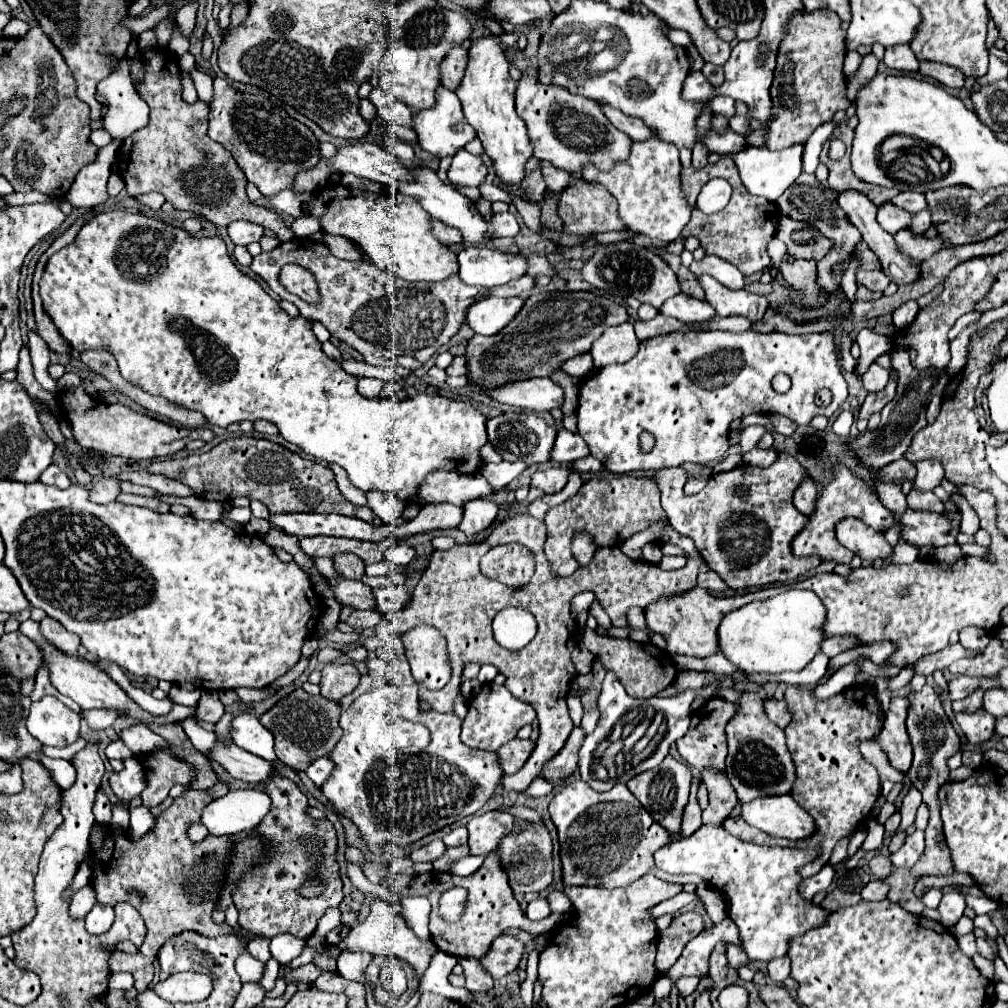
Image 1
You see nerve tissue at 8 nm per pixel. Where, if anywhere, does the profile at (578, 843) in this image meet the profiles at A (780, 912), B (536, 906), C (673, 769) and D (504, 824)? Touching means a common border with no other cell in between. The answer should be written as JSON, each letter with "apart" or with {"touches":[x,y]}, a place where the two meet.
{"A":{"touches":[666,871]},"B":"apart","C":{"touches":[648,813]},"D":"apart"}

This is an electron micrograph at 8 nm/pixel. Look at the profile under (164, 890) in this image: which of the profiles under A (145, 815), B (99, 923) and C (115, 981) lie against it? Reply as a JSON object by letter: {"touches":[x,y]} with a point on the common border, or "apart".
{"A":{"touches":[142,835]},"B":{"touches":[105,904]},"C":{"touches":[128,974]}}

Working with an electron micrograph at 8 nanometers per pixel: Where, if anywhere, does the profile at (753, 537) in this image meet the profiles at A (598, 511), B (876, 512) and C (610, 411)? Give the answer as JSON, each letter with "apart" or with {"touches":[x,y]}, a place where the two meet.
{"A":{"touches":[660,496]},"B":{"touches":[795,538]},"C":{"touches":[667,467]}}

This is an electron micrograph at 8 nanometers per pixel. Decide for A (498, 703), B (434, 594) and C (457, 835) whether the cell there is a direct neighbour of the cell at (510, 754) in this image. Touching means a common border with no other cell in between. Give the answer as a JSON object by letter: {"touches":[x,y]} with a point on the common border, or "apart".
{"A":{"touches":[506,743]},"B":{"touches":[524,763]},"C":"apart"}

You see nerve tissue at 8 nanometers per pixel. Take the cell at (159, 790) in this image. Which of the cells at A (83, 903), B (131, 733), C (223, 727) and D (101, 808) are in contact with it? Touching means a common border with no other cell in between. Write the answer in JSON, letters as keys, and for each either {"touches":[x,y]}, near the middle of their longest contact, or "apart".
{"A":"apart","B":{"touches":[151,751]},"C":"apart","D":"apart"}

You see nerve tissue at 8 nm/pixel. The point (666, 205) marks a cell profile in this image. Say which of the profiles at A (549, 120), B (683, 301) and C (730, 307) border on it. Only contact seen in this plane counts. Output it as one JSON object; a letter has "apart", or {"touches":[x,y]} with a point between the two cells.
{"A":{"touches":[609,170]},"B":"apart","C":"apart"}

